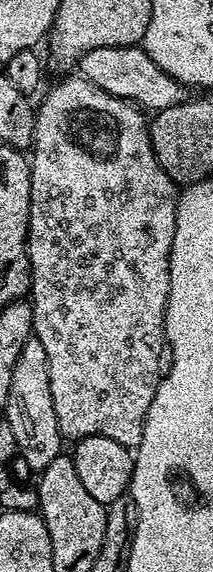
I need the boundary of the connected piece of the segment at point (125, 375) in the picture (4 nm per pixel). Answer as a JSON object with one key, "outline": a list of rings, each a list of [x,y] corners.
{"outline":[[[70,74],[67,80],[54,84],[50,93],[39,103],[34,118],[34,143],[30,161],[32,198],[30,225],[26,235],[26,249],[30,259],[30,291],[28,303],[34,310],[33,339],[44,346],[48,354],[48,382],[52,386],[52,406],[56,406],[56,422],[67,441],[77,442],[86,436],[103,436],[120,442],[120,446],[137,449],[144,434],[144,418],[152,398],[156,398],[158,382],[164,372],[164,345],[166,344],[166,303],[170,289],[170,251],[176,234],[179,185],[160,166],[150,141],[150,125],[143,109],[128,100],[121,100],[100,86],[92,86],[81,74]]]}

